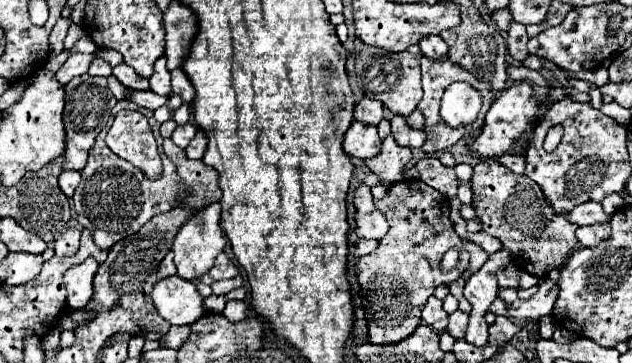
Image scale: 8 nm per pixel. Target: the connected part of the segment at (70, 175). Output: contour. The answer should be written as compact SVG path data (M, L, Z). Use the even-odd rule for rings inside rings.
M63 170L61 172L61 176L59 176L59 188L63 190L63 194L67 198L73 196L79 180L81 180L81 172L77 172L77 170Z

